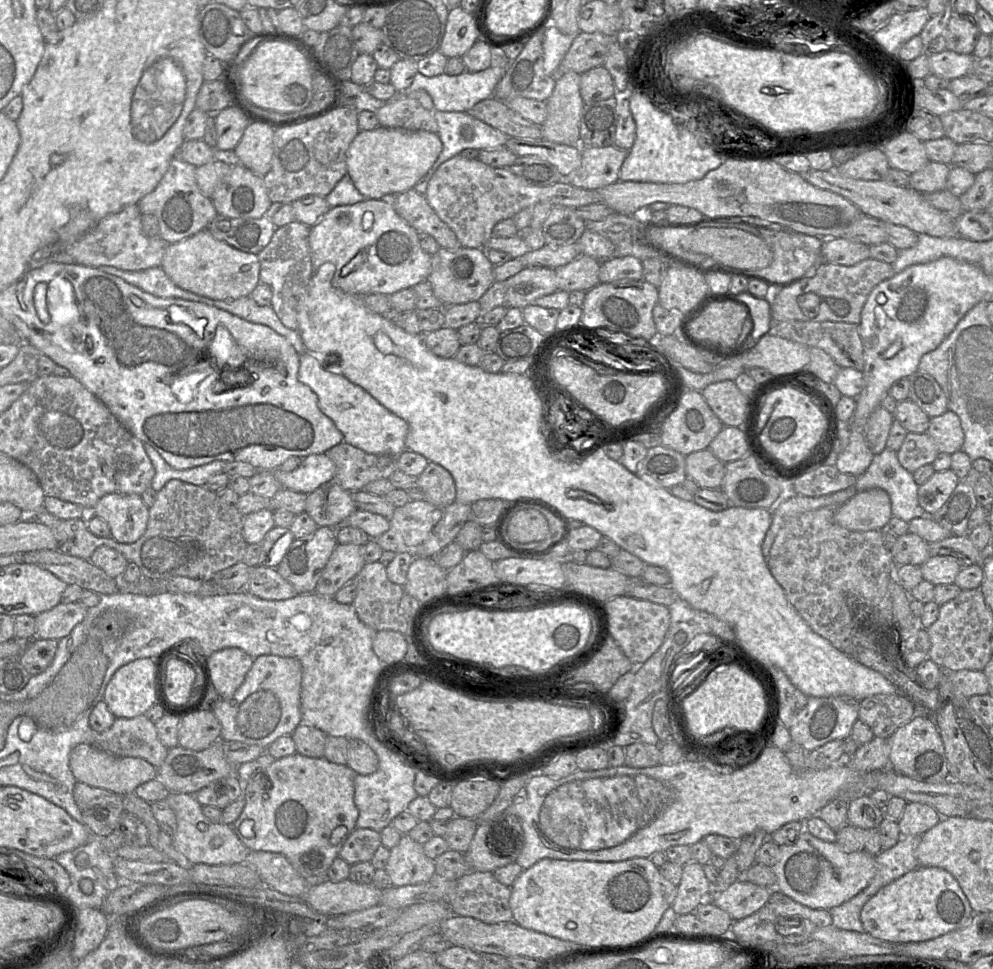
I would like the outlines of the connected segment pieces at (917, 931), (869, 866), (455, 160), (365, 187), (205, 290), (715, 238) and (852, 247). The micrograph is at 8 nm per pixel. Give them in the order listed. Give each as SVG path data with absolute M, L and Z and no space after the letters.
M922 867L906 873L881 888L862 907L864 931L893 944L922 942L964 927L974 912L958 881L938 867Z
M805 829L795 843L779 847L780 859L772 866L775 889L810 908L831 909L841 905L866 888L876 873L875 856L845 852L836 842L818 839Z
M455 155L443 162L430 178L425 193L429 205L455 233L460 245L483 248L493 236L493 227L501 220L513 218L520 210L541 201L567 207L600 203L597 190L575 187L565 179L548 186L535 186L516 176L508 168L494 168L478 159Z
M378 125L373 130L359 131L347 151L347 174L358 191L367 199L389 199L407 191L421 181L442 151L438 134L426 130L406 130Z
M208 229L167 244L160 268L178 287L212 300L235 300L250 296L260 283L257 254L243 252L217 240Z
M703 227L694 229L688 236L685 237L685 249L689 249L696 253L707 255L714 259L716 265L741 268L745 270L756 270L767 267L772 262L772 251L768 245L761 239L752 234L740 229L733 228L717 228L717 227Z
M844 237L824 239L822 259L825 262L852 266L867 258L870 258L870 250L863 243L854 242Z

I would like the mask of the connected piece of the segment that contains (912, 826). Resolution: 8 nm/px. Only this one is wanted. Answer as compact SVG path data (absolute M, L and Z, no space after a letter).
M908 802L898 820L901 836L923 835L942 818L942 815L927 804Z

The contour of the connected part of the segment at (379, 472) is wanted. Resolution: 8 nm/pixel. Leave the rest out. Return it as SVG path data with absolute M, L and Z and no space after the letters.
M342 442L325 452L336 465L335 481L349 491L360 491L370 482L389 479L397 470L397 457L369 454Z

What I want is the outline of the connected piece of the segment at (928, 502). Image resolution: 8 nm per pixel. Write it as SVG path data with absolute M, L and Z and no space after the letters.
M951 470L935 472L918 487L918 502L926 515L936 513L949 499L960 479Z

